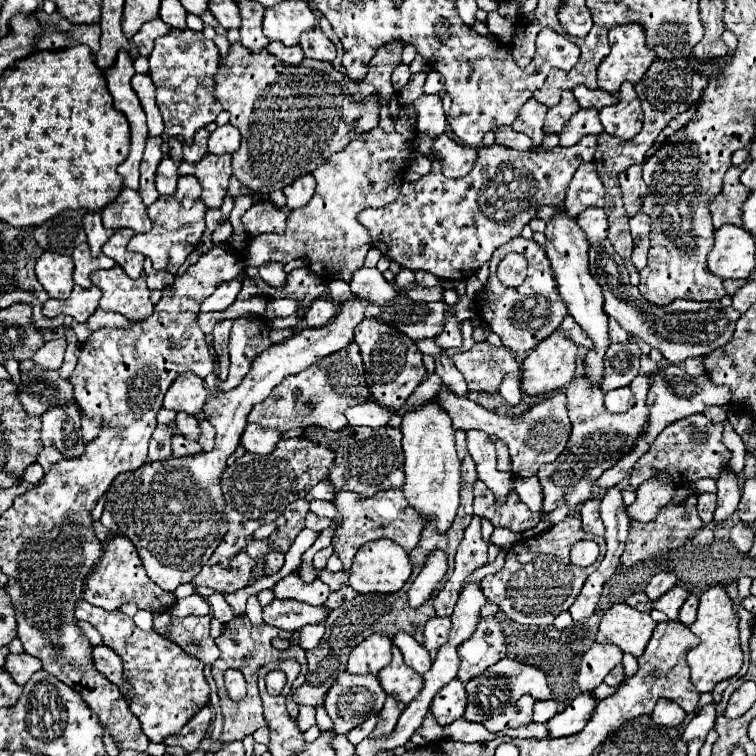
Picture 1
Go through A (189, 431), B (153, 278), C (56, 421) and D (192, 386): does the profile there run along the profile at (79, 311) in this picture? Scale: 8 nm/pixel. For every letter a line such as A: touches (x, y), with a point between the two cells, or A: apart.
A: apart
B: apart
C: apart
D: apart

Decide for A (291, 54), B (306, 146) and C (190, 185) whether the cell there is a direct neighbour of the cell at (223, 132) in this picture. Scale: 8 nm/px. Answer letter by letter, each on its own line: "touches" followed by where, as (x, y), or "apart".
A: apart
B: touches (240, 136)
C: apart

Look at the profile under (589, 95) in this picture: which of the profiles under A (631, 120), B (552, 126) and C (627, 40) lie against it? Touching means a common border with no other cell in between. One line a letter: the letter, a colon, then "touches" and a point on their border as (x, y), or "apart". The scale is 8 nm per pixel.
A: touches (611, 104)
B: touches (576, 99)
C: touches (606, 91)

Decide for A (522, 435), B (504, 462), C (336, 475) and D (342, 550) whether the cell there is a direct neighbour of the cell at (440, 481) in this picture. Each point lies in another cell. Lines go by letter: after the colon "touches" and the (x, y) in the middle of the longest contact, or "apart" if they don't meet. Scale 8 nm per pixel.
A: touches (448, 415)
B: apart
C: touches (403, 457)
D: touches (412, 506)

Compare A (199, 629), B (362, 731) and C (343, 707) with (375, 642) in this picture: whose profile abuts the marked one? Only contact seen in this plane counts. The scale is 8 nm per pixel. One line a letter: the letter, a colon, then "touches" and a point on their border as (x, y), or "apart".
A: apart
B: apart
C: touches (360, 674)

